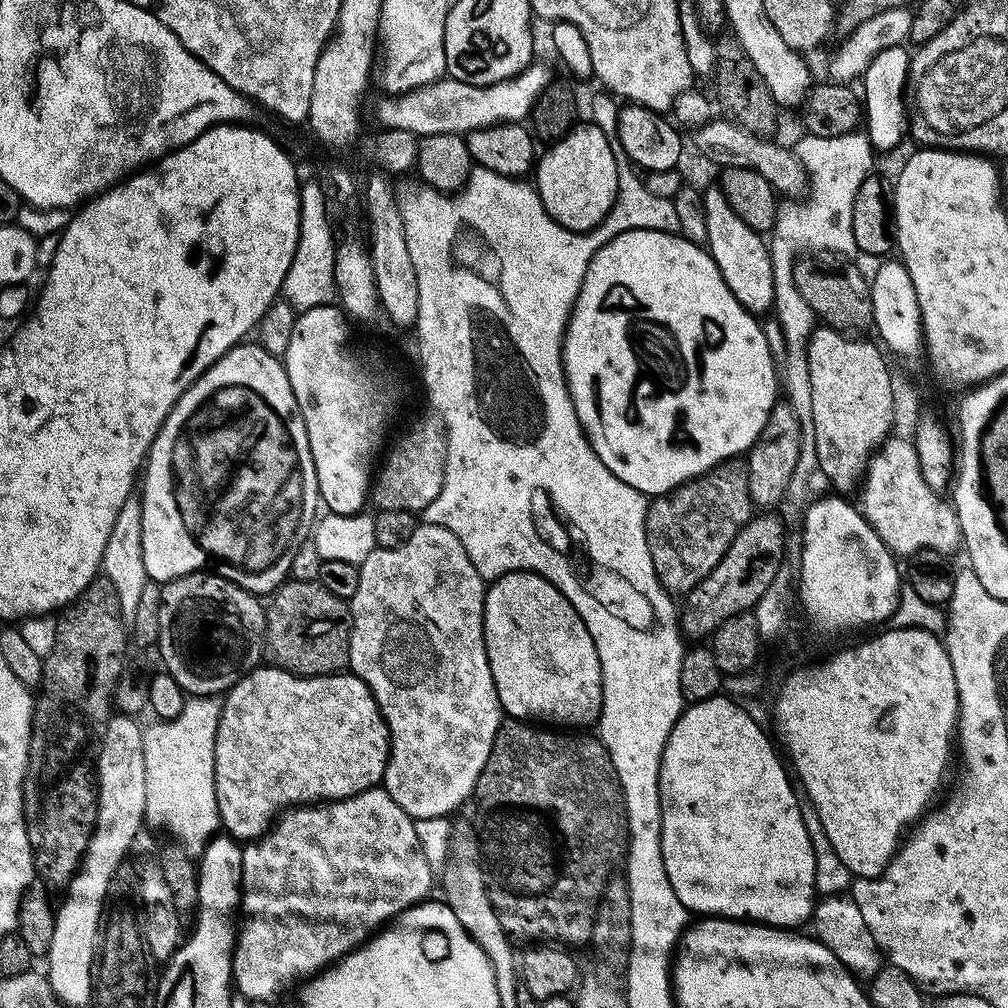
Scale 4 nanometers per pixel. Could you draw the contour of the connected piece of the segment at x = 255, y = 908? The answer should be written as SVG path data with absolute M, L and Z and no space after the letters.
M383 786L368 788L356 796L347 796L344 800L293 806L287 809L259 840L245 843L243 849L240 887L244 924L242 920L236 937L236 949L232 952L232 979L239 995L245 996L250 1002L274 999L295 976L308 978L323 972L325 968L360 947L373 933L395 920L407 908L413 908L414 905L429 899L431 893L428 891L432 888L434 869L428 865L418 846L416 821L406 814L406 810L402 810L402 806L398 806L398 802L394 802L394 798L390 798L390 794Z

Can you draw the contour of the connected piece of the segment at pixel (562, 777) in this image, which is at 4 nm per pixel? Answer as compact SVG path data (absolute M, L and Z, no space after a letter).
M515 718L501 719L494 746L490 750L490 758L486 758L486 766L482 766L474 796L475 800L477 799L476 816L480 819L478 828L482 833L482 863L488 878L488 897L498 914L498 922L502 922L502 930L506 930L509 937L516 942L532 940L528 942L555 942L560 946L587 945L592 938L596 907L605 886L608 885L608 879L614 874L615 868L612 867L619 860L621 863L628 851L628 819L624 809L624 791L620 789L616 767L599 735L585 734L580 730L553 730L548 726L537 726L535 723Z

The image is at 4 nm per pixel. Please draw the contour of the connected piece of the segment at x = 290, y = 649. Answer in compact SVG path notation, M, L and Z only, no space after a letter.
M288 580L265 607L265 661L296 676L334 676L348 668L352 610L347 599L332 594L318 580Z

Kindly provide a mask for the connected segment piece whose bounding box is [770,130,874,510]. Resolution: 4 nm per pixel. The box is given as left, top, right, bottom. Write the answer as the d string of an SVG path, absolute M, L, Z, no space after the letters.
M855 130L838 137L816 137L802 135L794 144L794 153L800 160L808 175L808 191L806 201L800 204L799 199L788 198L776 209L776 225L770 233L770 251L773 268L773 300L774 318L781 324L785 336L785 360L782 363L782 388L788 391L787 403L791 404L800 423L800 453L798 464L794 466L794 474L788 483L788 491L784 494L783 503L797 510L805 507L808 496L808 483L811 472L817 471L818 454L814 446L814 414L810 402L810 366L808 365L808 343L812 337L812 329L817 327L818 317L811 306L798 292L794 284L792 268L799 257L808 254L835 254L840 258L848 258L856 252L854 242L854 194L858 194L858 186L873 171L872 155L874 149L868 143L863 131Z

